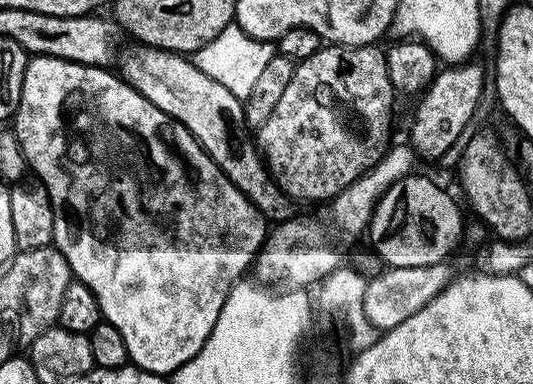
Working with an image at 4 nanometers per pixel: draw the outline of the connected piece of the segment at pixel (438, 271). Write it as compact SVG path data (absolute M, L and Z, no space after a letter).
M413 263L410 267L389 267L377 272L364 284L363 313L365 320L375 325L378 332L384 333L403 325L407 317L419 313L427 301L431 301L455 277L455 270L449 263Z

